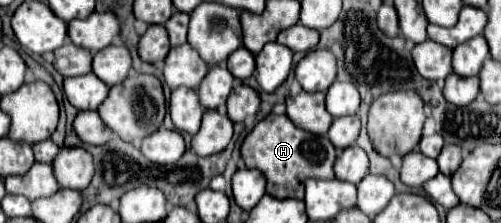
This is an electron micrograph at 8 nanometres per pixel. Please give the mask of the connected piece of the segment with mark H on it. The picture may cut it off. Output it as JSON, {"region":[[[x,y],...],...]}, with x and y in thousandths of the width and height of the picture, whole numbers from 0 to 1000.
{"region":[[[537,511],[525,529],[489,619],[481,655],[481,700],[493,753],[513,753],[533,798],[533,861],[549,888],[593,888],[605,897],[605,816],[613,798],[661,807],[669,664],[653,610],[633,610],[593,574],[573,520]]]}

